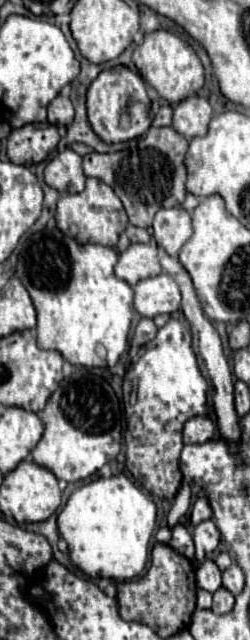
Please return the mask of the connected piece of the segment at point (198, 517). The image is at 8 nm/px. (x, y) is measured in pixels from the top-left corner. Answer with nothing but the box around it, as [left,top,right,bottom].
[190,497,212,527]

